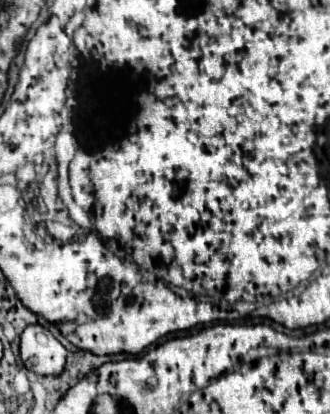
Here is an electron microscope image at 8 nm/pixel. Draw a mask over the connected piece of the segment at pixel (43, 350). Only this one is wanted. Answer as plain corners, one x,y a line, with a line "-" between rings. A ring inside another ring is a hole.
30,325
20,337
20,357
28,371
36,375
60,375
66,363
66,349
44,327

